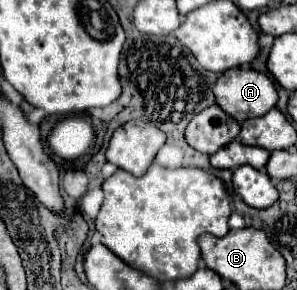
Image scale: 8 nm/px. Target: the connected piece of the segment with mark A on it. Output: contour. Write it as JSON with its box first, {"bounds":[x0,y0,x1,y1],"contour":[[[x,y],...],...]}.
{"bounds":[214,66,278,122],"contour":[[[250,66],[226,70],[216,80],[214,96],[218,106],[238,122],[264,116],[278,102],[278,92],[272,80]]]}

